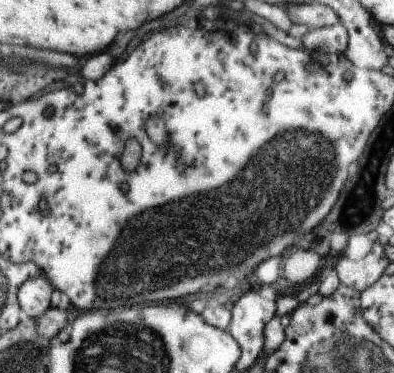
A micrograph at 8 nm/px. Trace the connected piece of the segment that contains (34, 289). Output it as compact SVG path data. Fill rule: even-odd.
M39 274L27 280L18 291L18 304L22 316L38 318L51 308L54 289L48 280Z

